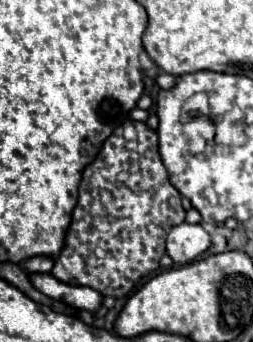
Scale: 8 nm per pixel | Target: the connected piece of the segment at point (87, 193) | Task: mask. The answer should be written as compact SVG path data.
M131 120L137 128L137 138L127 140L123 136L123 126L119 126L103 144L99 156L83 170L83 180L79 184L79 202L73 210L73 220L67 230L67 250L63 250L53 264L51 276L65 284L79 284L97 290L103 296L123 298L133 286L159 266L165 254L165 238L169 230L185 222L185 210L181 206L181 194L169 182L169 174L157 152L157 132L147 126L147 122Z

